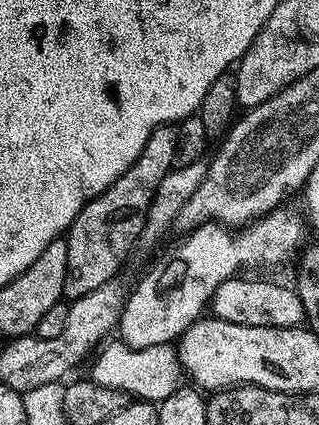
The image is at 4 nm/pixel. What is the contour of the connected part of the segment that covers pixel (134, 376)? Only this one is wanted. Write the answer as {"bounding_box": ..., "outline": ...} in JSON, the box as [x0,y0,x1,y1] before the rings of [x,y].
{"bounding_box":[90,340,185,404],"outline":[[[122,340],[114,341],[108,341],[98,351],[99,359],[91,366],[90,381],[105,388],[124,390],[136,399],[152,404],[165,401],[171,393],[180,389],[179,377],[184,377],[185,370],[181,365],[179,351],[174,345],[150,346],[144,350],[136,350]]]}

